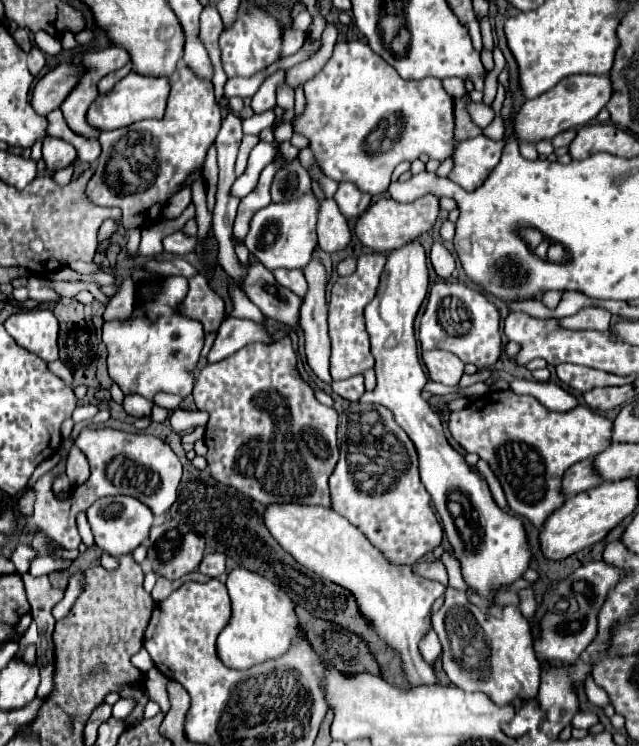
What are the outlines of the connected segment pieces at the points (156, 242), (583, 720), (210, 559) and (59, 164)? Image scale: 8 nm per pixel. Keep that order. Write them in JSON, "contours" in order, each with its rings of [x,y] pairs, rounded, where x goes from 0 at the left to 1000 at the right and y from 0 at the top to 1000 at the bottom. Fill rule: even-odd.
{"contours":[[[[299,272],[277,294],[260,294],[239,299],[221,308],[221,323],[213,342],[233,343],[255,336],[254,322],[257,318],[283,308],[283,306],[305,290],[307,279]],[[224,324],[224,326],[222,326]]],[[[903,953],[903,958],[894,966],[894,972],[903,977],[922,977],[931,969],[937,969],[937,961],[931,953]]],[[[327,741],[318,747],[311,765],[330,773],[346,773],[352,768],[352,744],[349,741]]],[[[70,184],[67,189],[67,213],[74,218],[74,229],[86,232],[121,213],[121,202],[111,192],[92,184]]]]}

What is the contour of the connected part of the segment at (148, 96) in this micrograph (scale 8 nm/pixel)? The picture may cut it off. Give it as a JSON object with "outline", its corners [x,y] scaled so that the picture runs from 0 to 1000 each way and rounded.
{"outline":[[[205,95],[192,109],[186,109],[186,114],[180,114],[174,125],[155,127],[155,135],[149,135],[149,141],[142,141],[136,151],[136,162],[142,162],[142,168],[149,168],[152,173],[171,176],[171,173],[199,170],[221,160],[255,160],[264,122],[268,114],[261,103],[227,103],[214,95]]]}

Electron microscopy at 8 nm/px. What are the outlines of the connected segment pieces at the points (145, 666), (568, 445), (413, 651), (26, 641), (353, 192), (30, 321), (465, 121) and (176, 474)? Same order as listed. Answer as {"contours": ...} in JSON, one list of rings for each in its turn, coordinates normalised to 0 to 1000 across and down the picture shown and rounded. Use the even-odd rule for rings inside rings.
{"contours":[[[[221,867],[221,873],[218,875],[211,875],[208,881],[205,881],[205,886],[208,886],[208,891],[221,899],[221,902],[230,902],[236,894],[239,894],[239,883],[233,881],[233,875],[227,873],[227,867]]],[[[768,524],[721,551],[709,551],[703,578],[709,588],[731,605],[759,615],[781,639],[797,680],[825,693],[840,709],[850,709],[856,693],[881,677],[887,664],[878,655],[884,631],[919,613],[931,613],[956,597],[959,567],[925,551],[900,546],[887,554],[869,554],[850,546],[831,529],[806,529],[803,524]]],[[[424,674],[415,680],[412,701],[430,725],[474,760],[556,795],[556,803],[562,803],[562,819],[577,830],[581,840],[631,878],[631,897],[643,918],[684,916],[678,894],[665,889],[656,875],[656,859],[674,840],[674,811],[696,795],[690,782],[653,773],[637,757],[631,763],[606,757],[599,744],[577,731],[574,720],[568,720],[562,709],[556,709],[521,682],[462,674]]],[[[52,831],[49,838],[45,839],[44,845],[34,854],[34,857],[30,859],[30,873],[27,874],[27,878],[33,878],[38,870],[44,867],[49,863],[56,863],[61,857],[61,846],[59,840]]],[[[537,243],[537,245],[531,245],[524,269],[527,269],[534,286],[537,286],[543,294],[549,294],[549,291],[562,291],[565,286],[574,283],[574,277],[581,275],[581,261],[577,261],[577,259],[568,259],[568,256],[565,256],[562,251],[556,251],[552,245]]],[[[77,414],[30,417],[8,430],[8,441],[30,465],[45,468],[70,484],[89,481],[92,433]]],[[[734,131],[712,134],[712,188],[723,189],[754,180],[754,173],[740,165],[732,149]]],[[[164,572],[160,575],[130,575],[117,591],[124,602],[136,602],[136,615],[142,623],[142,642],[146,642],[146,672],[171,664],[202,664],[227,674],[243,690],[255,690],[277,669],[277,653],[286,637],[280,613],[268,605],[257,590],[227,580],[194,580],[183,575]]]]}

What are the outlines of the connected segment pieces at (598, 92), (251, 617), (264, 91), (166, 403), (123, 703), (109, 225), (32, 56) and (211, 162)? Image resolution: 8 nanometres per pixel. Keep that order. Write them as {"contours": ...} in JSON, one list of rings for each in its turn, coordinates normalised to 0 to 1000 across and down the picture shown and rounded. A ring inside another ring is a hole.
{"contours":[[[[894,101],[878,106],[865,119],[840,133],[822,135],[803,160],[803,178],[809,186],[837,192],[840,186],[865,186],[872,178],[912,170],[928,162],[937,149],[953,138],[959,127],[959,111],[953,101]]],[[[371,760],[355,771],[355,790],[365,808],[365,827],[340,857],[340,875],[362,897],[390,897],[412,886],[440,881],[465,854],[462,811],[437,784],[405,768]]],[[[437,92],[421,102],[393,133],[393,143],[399,153],[427,146],[432,142],[432,119],[443,110],[446,95]]],[[[246,527],[239,539],[243,543],[269,550],[271,540],[286,540],[286,532],[283,529],[268,529],[268,527]]],[[[186,937],[180,945],[177,945],[177,961],[180,964],[196,964],[208,950],[208,940],[205,937]]],[[[177,294],[164,296],[164,299],[155,304],[155,326],[167,326],[167,323],[183,312],[183,307],[186,307],[186,302],[183,302]]],[[[52,63],[49,71],[45,71],[45,95],[49,95],[49,101],[58,103],[67,90],[70,90],[70,74],[61,63]]],[[[336,194],[327,200],[321,221],[318,221],[318,237],[324,243],[324,277],[327,283],[333,283],[336,275],[336,256],[340,256],[340,200]]]]}

